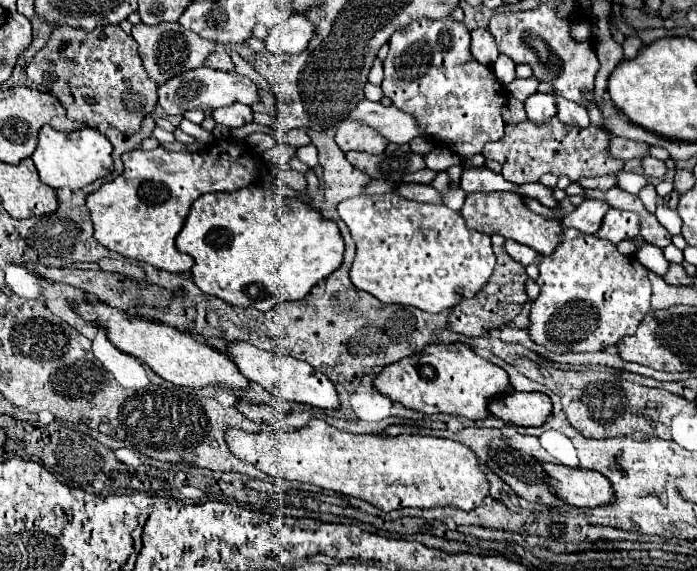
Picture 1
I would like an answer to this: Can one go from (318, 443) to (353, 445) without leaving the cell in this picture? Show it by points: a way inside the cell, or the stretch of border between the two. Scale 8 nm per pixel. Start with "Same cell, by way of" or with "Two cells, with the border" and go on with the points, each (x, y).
Same cell, by way of (343, 454)

